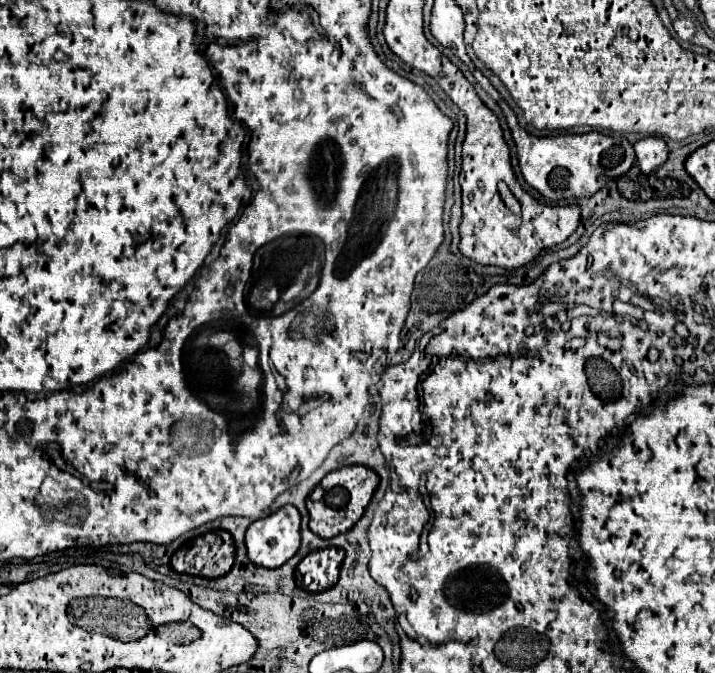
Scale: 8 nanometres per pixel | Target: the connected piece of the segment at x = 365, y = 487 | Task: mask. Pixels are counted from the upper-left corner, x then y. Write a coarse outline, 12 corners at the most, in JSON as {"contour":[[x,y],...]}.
{"contour":[[366,465],[328,473],[306,499],[328,539],[362,517],[378,483]]}

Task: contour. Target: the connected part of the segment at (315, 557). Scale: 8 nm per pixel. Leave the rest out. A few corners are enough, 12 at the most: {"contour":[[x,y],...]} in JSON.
{"contour":[[345,551],[309,553],[297,566],[301,587],[321,592],[334,586]]}

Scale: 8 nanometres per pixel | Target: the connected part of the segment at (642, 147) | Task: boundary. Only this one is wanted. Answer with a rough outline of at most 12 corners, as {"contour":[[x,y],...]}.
{"contour":[[658,137],[634,143],[636,165],[652,173],[668,159]]}

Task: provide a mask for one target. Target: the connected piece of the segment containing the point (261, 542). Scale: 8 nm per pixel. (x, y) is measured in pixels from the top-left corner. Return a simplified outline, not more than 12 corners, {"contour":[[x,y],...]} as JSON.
{"contour":[[284,505],[246,531],[248,559],[282,567],[300,549],[300,513]]}

